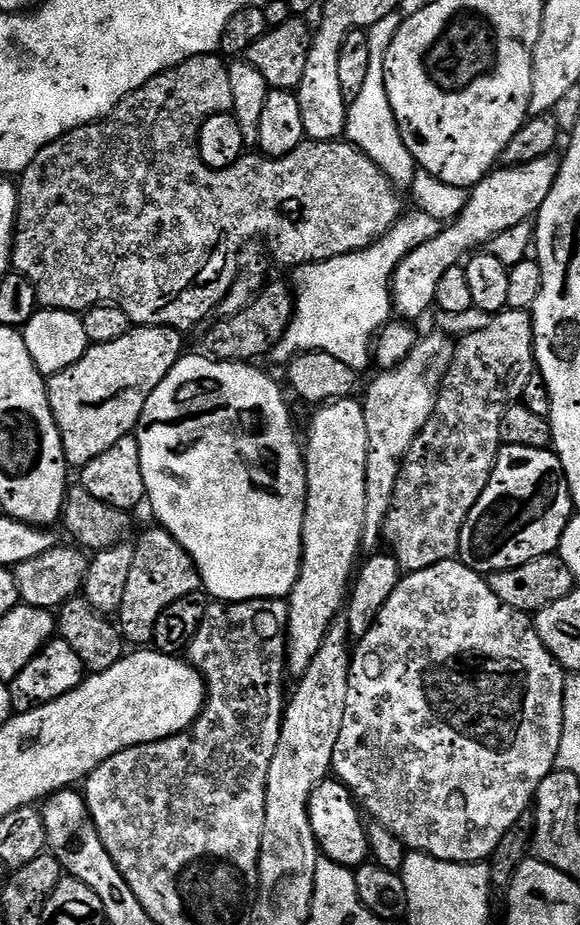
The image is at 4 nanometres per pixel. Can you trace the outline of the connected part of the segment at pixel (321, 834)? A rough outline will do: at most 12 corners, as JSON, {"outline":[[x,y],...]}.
{"outline":[[335,778],[310,794],[308,817],[327,859],[353,870],[369,859],[365,817]]}

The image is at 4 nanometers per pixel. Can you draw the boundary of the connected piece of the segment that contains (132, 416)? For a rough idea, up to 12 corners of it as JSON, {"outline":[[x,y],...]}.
{"outline":[[136,326],[47,377],[73,469],[136,432],[185,355]]}

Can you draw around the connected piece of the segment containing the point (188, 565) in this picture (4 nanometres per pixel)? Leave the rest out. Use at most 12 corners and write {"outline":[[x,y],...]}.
{"outline":[[165,528],[141,534],[118,627],[152,644],[158,614],[201,591],[190,554]]}

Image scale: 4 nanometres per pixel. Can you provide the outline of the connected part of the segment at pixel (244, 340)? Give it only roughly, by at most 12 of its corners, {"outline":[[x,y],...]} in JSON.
{"outline":[[265,283],[238,314],[217,319],[203,355],[267,357],[291,324],[294,292]]}

